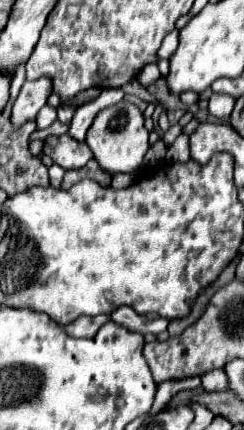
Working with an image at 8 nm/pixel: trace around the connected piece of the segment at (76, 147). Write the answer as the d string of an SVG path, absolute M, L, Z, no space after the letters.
M71 135L49 137L45 141L43 153L49 155L53 159L53 163L63 167L65 171L81 169L91 159L91 149L87 147L87 143L75 141Z

